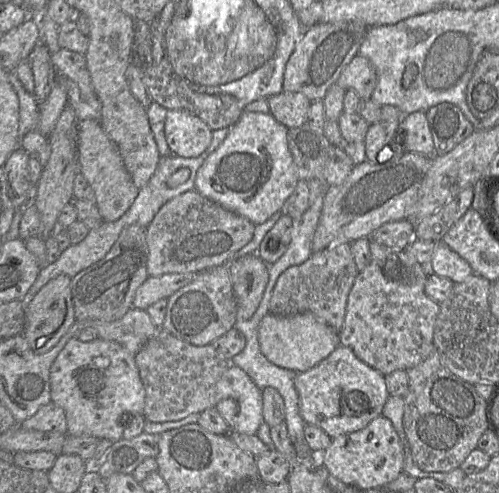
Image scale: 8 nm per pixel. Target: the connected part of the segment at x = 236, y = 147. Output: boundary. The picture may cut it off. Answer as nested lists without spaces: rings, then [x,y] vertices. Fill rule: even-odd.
[[[242,113],[222,144],[199,168],[195,190],[255,225],[264,223],[281,210],[299,181],[288,147],[288,130],[270,113]]]

